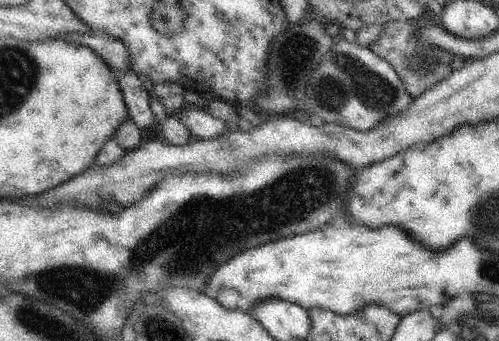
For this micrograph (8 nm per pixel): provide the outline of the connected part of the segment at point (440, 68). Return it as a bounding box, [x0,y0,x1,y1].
[369,21,456,99]

